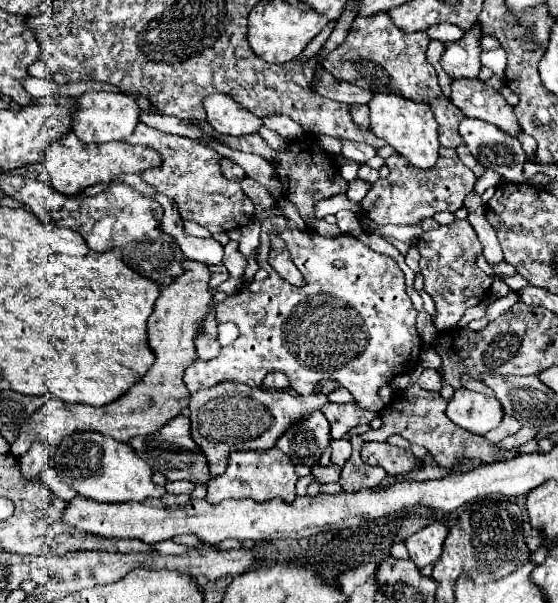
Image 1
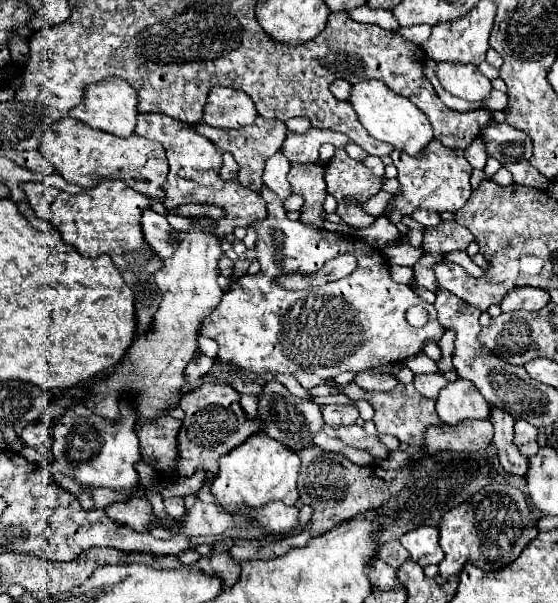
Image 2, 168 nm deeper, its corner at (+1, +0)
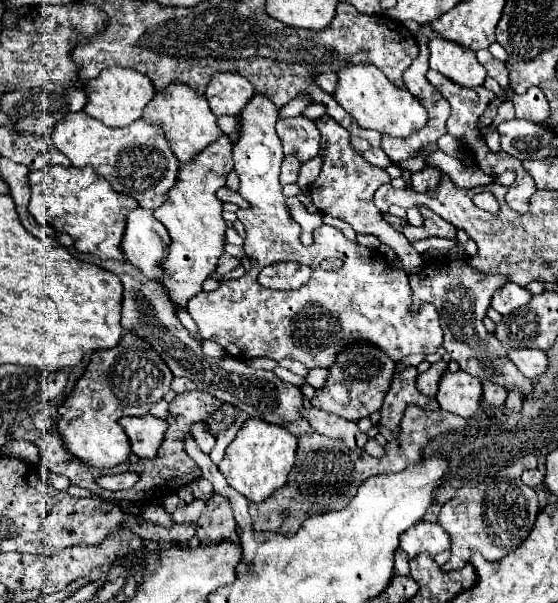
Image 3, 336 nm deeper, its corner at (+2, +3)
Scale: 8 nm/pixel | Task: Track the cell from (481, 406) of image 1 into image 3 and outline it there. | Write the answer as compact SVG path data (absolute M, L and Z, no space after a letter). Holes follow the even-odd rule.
M458 370L454 374L446 372L440 380L436 400L442 410L448 410L462 418L470 418L480 408L482 384L464 370Z

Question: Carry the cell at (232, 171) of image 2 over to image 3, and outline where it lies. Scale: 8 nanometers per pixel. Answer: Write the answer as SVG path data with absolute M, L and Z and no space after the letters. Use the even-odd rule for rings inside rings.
M220 136L214 144L196 156L194 162L180 166L178 182L168 192L166 202L154 210L158 222L162 222L170 234L168 256L162 258L160 282L168 288L174 310L186 310L192 296L202 292L202 284L216 272L218 258L224 254L226 222L222 218L222 202L216 198L216 190L226 184L226 176L232 170L232 142L228 136Z

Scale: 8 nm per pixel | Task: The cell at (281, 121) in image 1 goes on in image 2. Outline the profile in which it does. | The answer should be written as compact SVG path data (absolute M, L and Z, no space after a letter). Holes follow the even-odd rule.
M295 117L295 119L289 119L289 121L287 121L287 127L289 127L289 131L305 133L305 131L311 129L311 121L305 119L305 117Z

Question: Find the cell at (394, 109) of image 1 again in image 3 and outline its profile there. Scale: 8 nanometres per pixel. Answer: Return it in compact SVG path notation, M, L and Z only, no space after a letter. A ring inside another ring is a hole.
M352 64L338 72L338 88L334 92L336 102L352 116L362 128L376 130L380 134L408 138L410 134L424 128L428 116L422 104L408 92L396 88L376 66L372 64Z

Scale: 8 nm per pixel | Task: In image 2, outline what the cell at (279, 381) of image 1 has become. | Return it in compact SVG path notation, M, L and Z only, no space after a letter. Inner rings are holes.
M241 395L239 403L241 403L241 409L243 409L245 417L247 417L249 421L253 421L255 415L257 415L257 399L255 399L253 395Z

